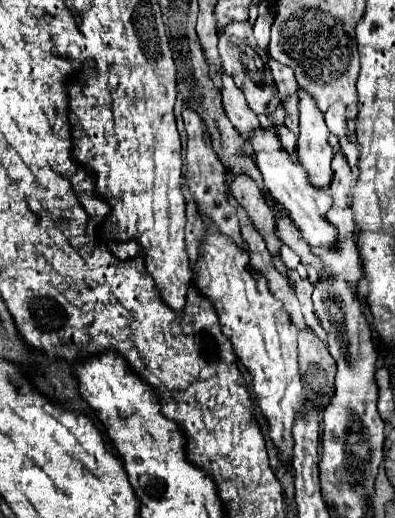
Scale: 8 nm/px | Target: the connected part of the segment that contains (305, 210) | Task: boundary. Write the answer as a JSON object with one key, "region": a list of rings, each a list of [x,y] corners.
{"region":[[[258,129],[258,133],[254,133],[250,143],[254,147],[256,163],[258,163],[258,169],[260,169],[262,177],[264,177],[264,185],[274,195],[274,199],[278,199],[288,209],[290,219],[300,227],[302,237],[306,237],[306,241],[312,247],[332,249],[338,243],[338,229],[326,219],[326,213],[332,207],[332,197],[328,193],[322,193],[322,191],[314,189],[310,185],[310,181],[306,181],[306,171],[300,165],[294,165],[290,161],[290,155],[286,153],[286,149],[266,129]]]}

